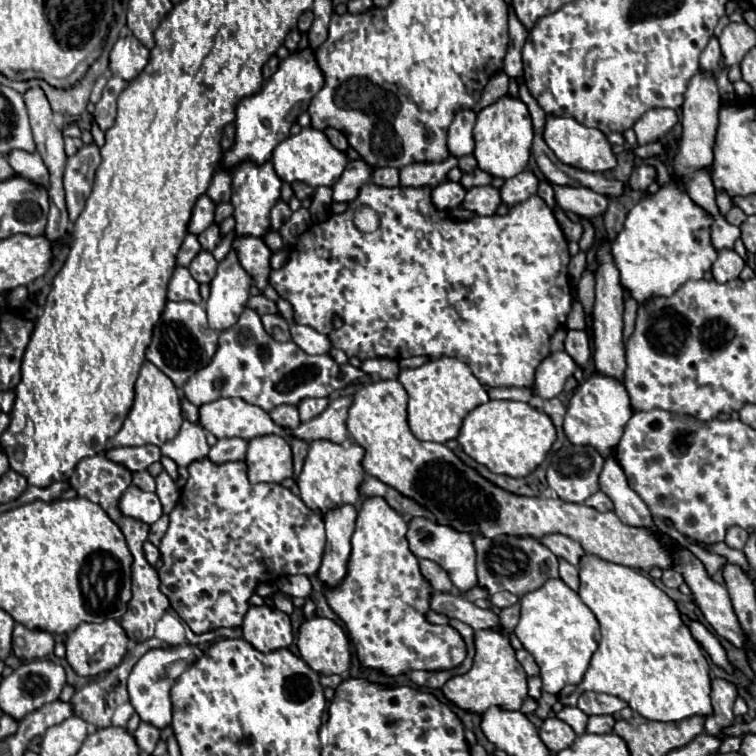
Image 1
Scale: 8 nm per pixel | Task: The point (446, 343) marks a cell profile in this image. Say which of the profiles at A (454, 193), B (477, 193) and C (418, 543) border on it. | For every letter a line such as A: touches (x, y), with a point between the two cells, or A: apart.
A: touches (434, 203)
B: touches (485, 215)
C: apart

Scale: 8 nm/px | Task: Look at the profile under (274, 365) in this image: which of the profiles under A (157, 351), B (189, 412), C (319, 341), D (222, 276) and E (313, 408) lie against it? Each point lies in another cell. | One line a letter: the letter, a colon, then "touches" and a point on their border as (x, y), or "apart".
A: touches (206, 364)
B: touches (189, 401)
C: touches (305, 351)
D: touches (238, 316)
E: touches (312, 397)

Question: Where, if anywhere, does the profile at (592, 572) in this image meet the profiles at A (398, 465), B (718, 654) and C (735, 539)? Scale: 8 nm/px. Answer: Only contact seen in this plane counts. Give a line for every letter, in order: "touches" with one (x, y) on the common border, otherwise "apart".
A: touches (616, 563)
B: touches (692, 633)
C: apart

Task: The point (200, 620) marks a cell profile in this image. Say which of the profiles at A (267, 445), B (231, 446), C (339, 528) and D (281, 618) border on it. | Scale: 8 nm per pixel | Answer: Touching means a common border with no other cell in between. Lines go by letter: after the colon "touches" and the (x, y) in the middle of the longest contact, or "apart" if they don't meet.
A: touches (257, 482)
B: touches (223, 463)
C: touches (323, 545)
D: touches (244, 616)

